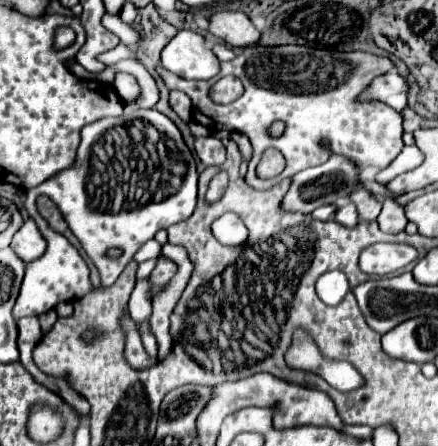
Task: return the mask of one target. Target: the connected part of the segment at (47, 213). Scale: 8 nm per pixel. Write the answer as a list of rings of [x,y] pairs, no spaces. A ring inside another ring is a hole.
[[[39,198],[37,200],[37,208],[39,208],[39,212],[41,212],[41,216],[49,222],[49,226],[51,228],[57,228],[57,232],[61,232],[61,234],[65,234],[71,242],[77,242],[77,238],[71,234],[71,230],[69,230],[69,226],[65,224],[65,220],[63,220],[63,216],[61,216],[61,212],[57,210],[57,206],[49,200],[49,198]]]

